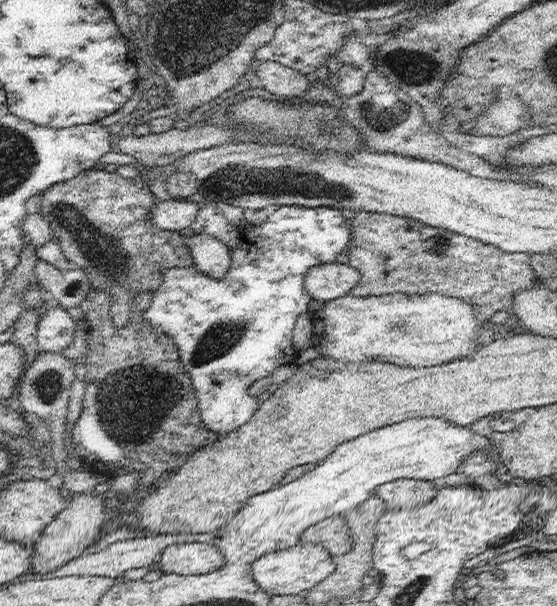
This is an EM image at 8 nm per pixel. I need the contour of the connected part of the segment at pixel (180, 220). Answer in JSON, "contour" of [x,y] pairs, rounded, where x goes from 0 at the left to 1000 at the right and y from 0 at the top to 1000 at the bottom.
{"contour":[[[309,327],[309,330],[287,330],[280,337],[276,363],[291,380],[305,383],[323,383],[330,376],[341,376],[345,366],[355,356],[355,340],[334,327]]]}

